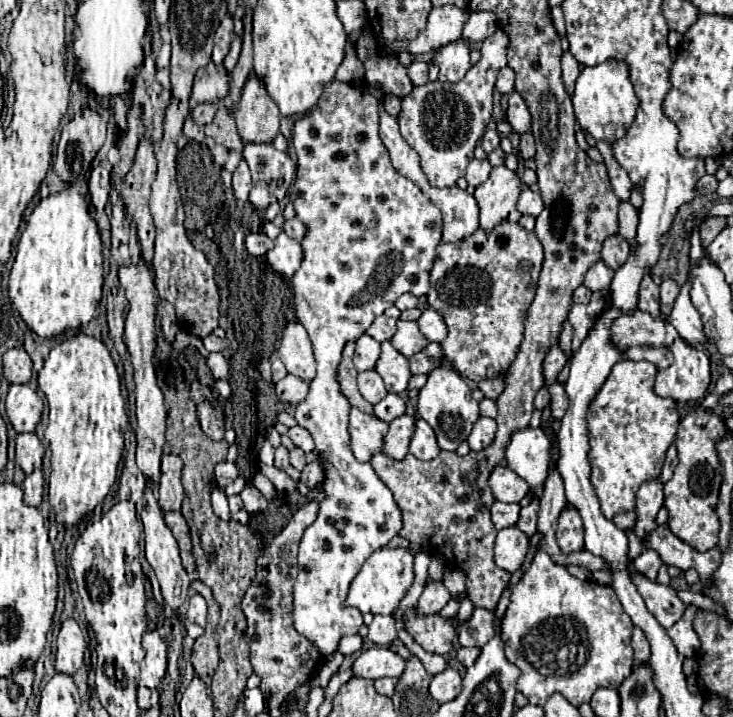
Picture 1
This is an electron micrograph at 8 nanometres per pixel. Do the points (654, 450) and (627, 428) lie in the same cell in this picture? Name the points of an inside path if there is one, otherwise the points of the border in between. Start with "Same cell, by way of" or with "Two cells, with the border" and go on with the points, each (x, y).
Same cell, by way of (645, 435)

